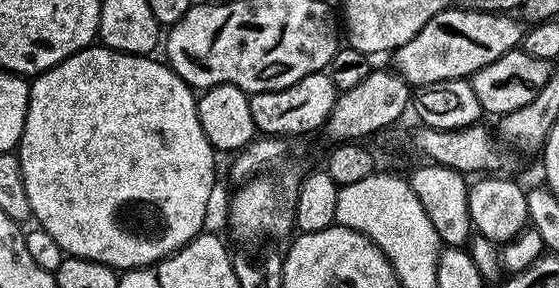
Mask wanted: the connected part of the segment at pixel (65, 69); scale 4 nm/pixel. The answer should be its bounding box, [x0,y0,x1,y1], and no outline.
[16,46,216,270]

